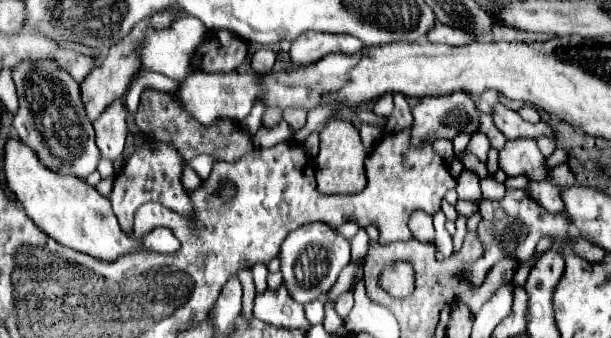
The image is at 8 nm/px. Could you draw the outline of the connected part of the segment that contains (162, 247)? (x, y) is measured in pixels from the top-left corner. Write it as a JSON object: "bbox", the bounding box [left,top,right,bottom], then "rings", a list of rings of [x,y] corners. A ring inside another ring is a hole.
{"bbox":[144,228,180,254],"rings":[[[156,228],[156,230],[152,230],[152,232],[144,238],[144,246],[146,246],[148,250],[164,252],[164,254],[176,252],[176,250],[180,248],[178,240],[174,238],[174,234],[172,234],[168,228]]]}

